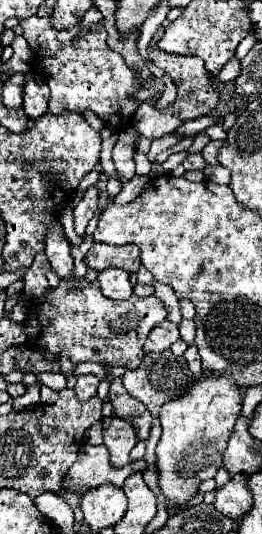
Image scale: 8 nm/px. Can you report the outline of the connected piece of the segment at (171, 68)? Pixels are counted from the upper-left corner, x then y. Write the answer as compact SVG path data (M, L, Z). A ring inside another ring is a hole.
M150 46L148 48L148 58L160 68L164 70L164 74L168 74L172 78L172 82L178 88L178 96L176 100L166 106L164 110L158 110L156 104L152 102L144 102L138 106L136 114L132 116L132 126L146 136L148 140L156 140L162 138L166 134L172 134L184 120L192 120L198 116L206 116L214 110L216 102L218 102L218 90L212 86L210 74L204 68L204 62L198 56L180 56L180 54L168 54L164 50L160 50L158 46Z

